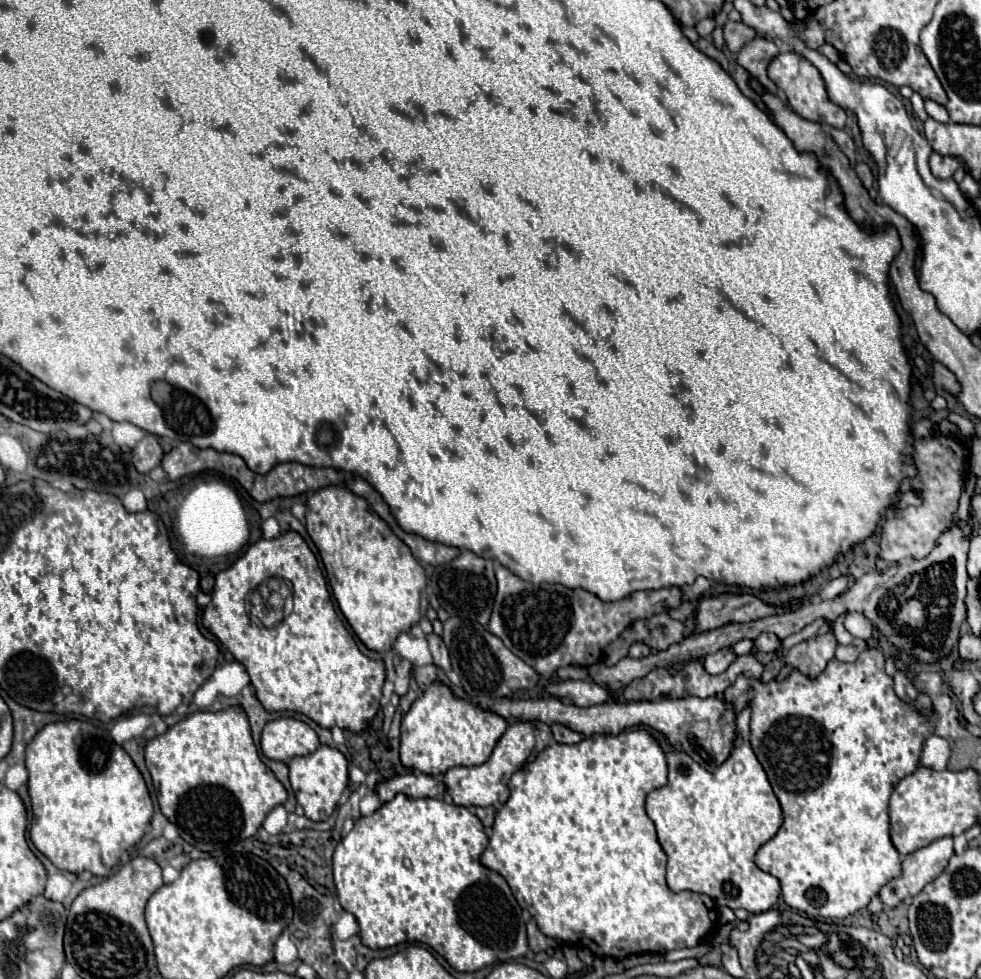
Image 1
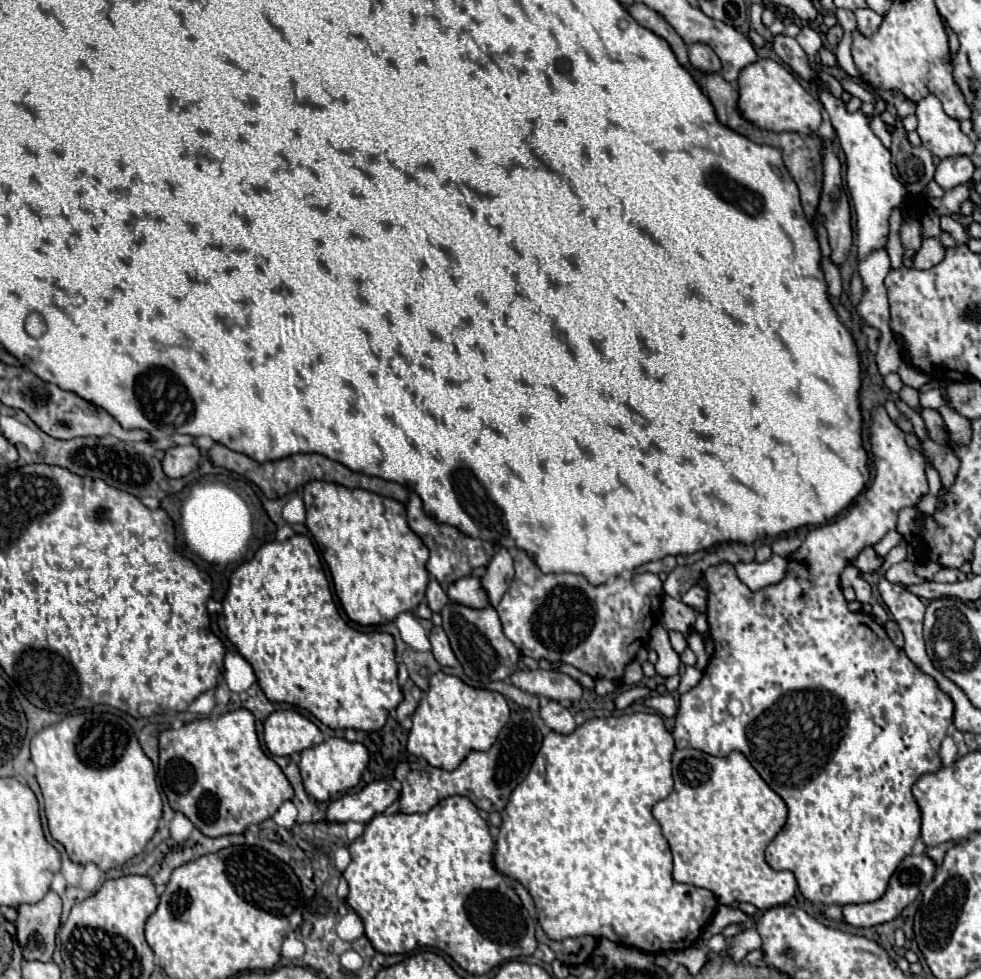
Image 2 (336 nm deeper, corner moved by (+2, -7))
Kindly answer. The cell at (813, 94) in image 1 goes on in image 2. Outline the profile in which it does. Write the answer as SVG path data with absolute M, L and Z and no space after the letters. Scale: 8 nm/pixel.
M760 59L750 67L744 67L738 77L740 99L738 107L742 115L762 129L770 131L794 131L794 133L816 133L822 125L822 105L814 99L790 71L772 59Z

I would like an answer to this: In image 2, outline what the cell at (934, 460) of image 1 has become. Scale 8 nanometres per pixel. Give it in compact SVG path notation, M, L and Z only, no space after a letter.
M928 389L920 395L920 405L924 409L934 409L938 411L940 407L948 407L950 403L946 403L946 393L942 389Z

